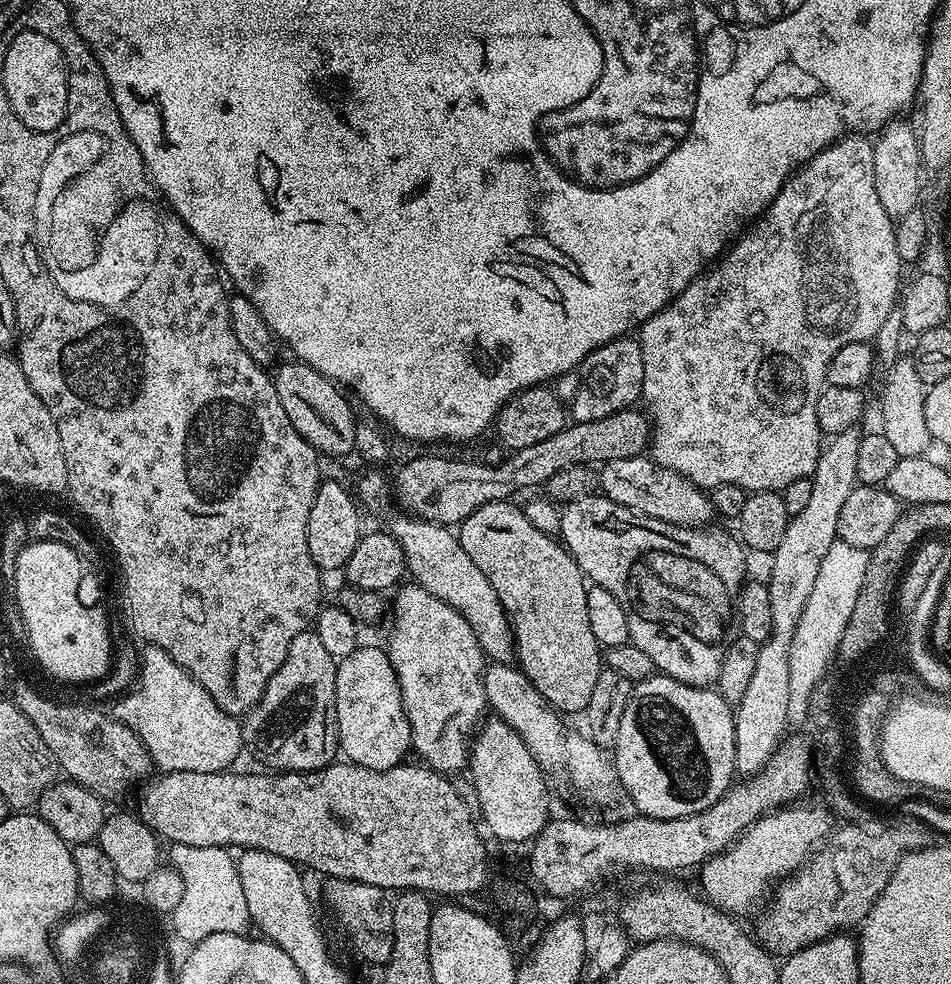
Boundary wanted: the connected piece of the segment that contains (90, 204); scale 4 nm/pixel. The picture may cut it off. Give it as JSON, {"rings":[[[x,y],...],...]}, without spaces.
{"rings":[[[123,130],[121,135],[106,134],[103,139],[105,145],[100,158],[64,190],[64,198],[54,210],[54,226],[50,226],[49,231],[63,233],[69,225],[83,232],[100,230],[116,217],[125,204],[145,199],[146,194],[151,193],[152,186],[141,152],[134,146],[128,132]]]}

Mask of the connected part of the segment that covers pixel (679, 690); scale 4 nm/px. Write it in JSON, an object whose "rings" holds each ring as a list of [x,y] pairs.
{"rings":[[[653,674],[632,689],[632,696],[618,726],[614,763],[619,787],[632,799],[637,813],[650,818],[682,818],[698,814],[724,797],[734,783],[736,722],[733,709],[719,691],[695,688],[663,674]]]}

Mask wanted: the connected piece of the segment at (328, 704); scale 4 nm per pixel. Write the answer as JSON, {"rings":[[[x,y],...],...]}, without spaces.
{"rings":[[[309,630],[298,634],[298,638],[294,638],[294,642],[290,642],[290,650],[286,654],[286,662],[282,662],[282,666],[278,666],[278,670],[270,678],[270,682],[266,686],[266,690],[262,694],[262,698],[257,702],[249,712],[243,717],[242,731],[244,733],[245,745],[250,749],[253,748],[266,763],[267,767],[280,772],[317,772],[320,768],[327,768],[333,763],[338,756],[338,737],[336,735],[336,665],[338,660],[331,656],[329,651],[322,646],[321,639],[314,630]]]}

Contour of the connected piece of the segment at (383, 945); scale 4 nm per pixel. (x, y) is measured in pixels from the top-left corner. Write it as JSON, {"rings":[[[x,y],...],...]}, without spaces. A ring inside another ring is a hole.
{"rings":[[[328,878],[323,883],[324,892],[328,895],[337,918],[344,923],[344,928],[348,931],[348,940],[352,943],[353,950],[368,964],[377,964],[377,966],[387,964],[394,950],[394,918],[389,893],[378,886],[353,880]]]}

